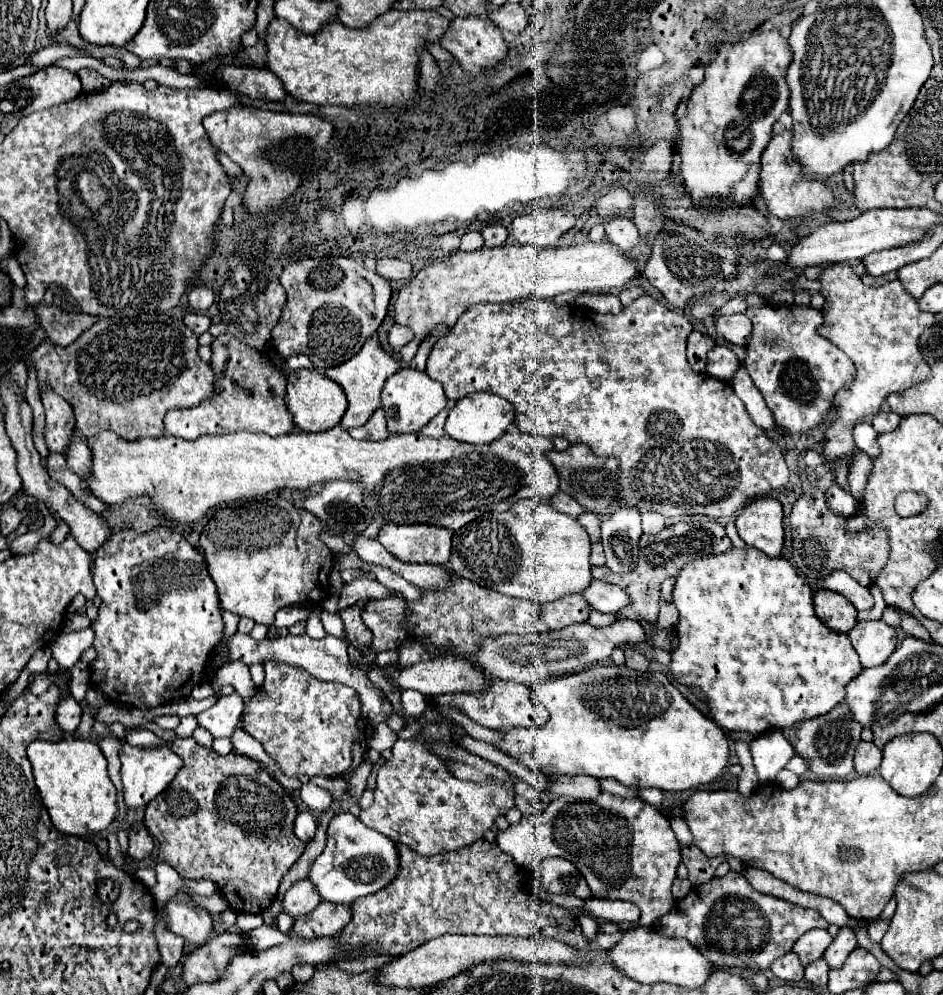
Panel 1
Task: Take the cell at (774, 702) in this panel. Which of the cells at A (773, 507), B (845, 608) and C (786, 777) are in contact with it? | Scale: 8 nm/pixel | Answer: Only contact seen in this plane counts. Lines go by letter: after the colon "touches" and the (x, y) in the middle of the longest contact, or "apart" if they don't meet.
A: touches (763, 551)
B: touches (821, 619)
C: apart

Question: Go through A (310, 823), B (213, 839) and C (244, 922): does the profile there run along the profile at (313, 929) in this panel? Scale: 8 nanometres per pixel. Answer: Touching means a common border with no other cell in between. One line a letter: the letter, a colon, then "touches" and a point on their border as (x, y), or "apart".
A: apart
B: apart
C: apart

